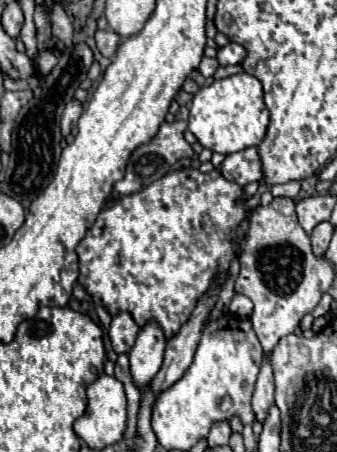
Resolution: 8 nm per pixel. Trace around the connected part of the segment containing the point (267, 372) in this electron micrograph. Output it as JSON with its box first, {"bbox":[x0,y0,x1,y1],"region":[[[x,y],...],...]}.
{"bbox":[253,355,273,421],"region":[[[263,355],[261,371],[257,375],[255,391],[253,391],[253,411],[259,421],[263,421],[263,415],[267,415],[267,407],[273,405],[273,371],[271,361],[267,355]]]}

